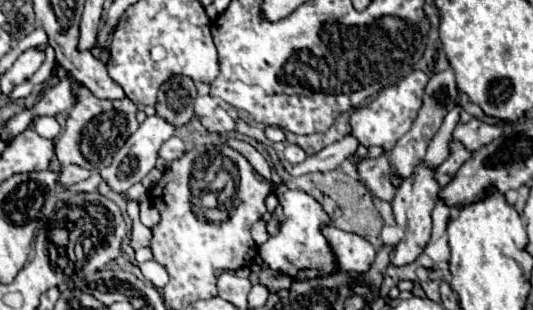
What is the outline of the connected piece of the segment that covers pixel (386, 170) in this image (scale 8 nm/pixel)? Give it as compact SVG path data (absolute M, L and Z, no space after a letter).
M451 69L447 71L441 71L441 73L435 73L427 87L425 87L425 95L423 95L423 105L417 113L417 119L413 121L413 127L397 141L397 145L393 147L393 151L389 153L383 153L381 157L377 159L363 159L359 161L357 165L357 171L361 175L361 181L367 185L367 189L377 195L379 199L383 201L391 201L397 187L393 185L393 177L399 177L399 179L407 179L413 169L423 161L425 157L425 149L429 145L429 141L435 137L435 133L439 131L445 115L457 105L457 95L459 95L459 89L457 89L457 81L455 81L455 75Z

